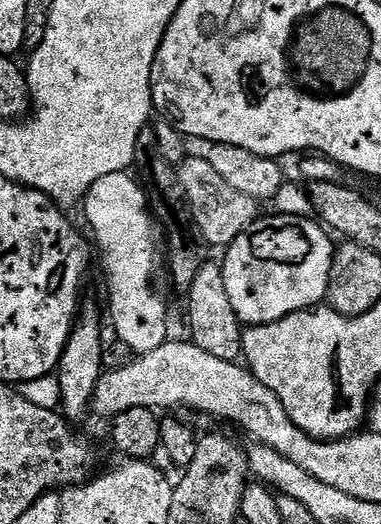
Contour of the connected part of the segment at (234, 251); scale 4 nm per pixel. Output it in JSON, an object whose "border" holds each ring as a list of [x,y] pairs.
{"border":[[[268,217],[258,219],[232,245],[222,260],[226,291],[230,294],[238,319],[245,326],[269,325],[289,317],[292,313],[311,310],[327,298],[330,283],[330,267],[337,251],[332,245],[329,230],[319,220],[308,217]]]}

